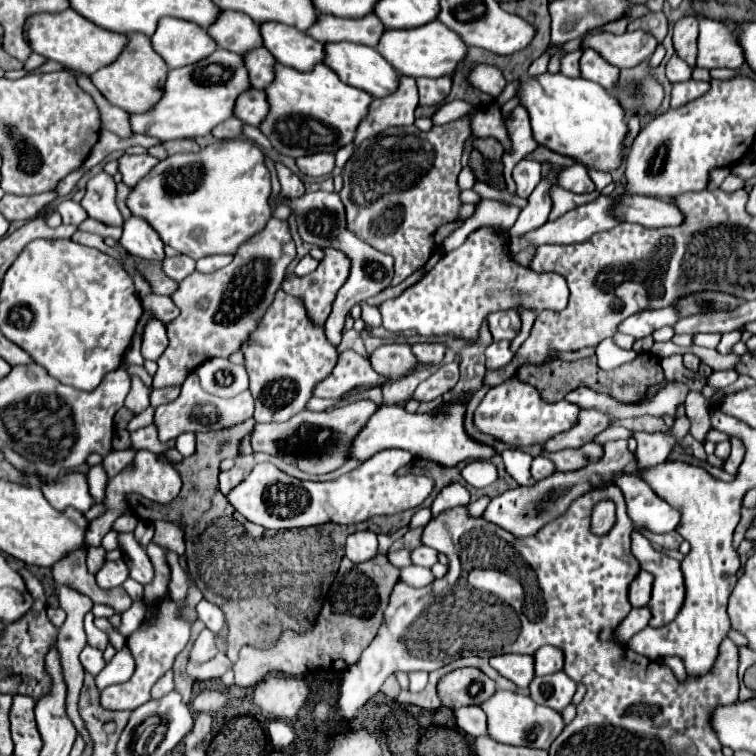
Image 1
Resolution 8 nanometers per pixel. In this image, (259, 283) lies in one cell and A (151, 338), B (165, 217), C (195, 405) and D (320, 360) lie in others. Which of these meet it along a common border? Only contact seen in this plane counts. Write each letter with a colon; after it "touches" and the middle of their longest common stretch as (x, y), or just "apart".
A: touches (167, 344)
B: touches (253, 236)
C: touches (185, 378)
D: touches (258, 321)

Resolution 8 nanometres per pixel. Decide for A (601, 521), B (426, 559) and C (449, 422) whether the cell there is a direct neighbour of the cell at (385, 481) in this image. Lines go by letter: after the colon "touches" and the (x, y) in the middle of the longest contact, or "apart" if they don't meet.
A: apart
B: apart
C: touches (388, 449)

